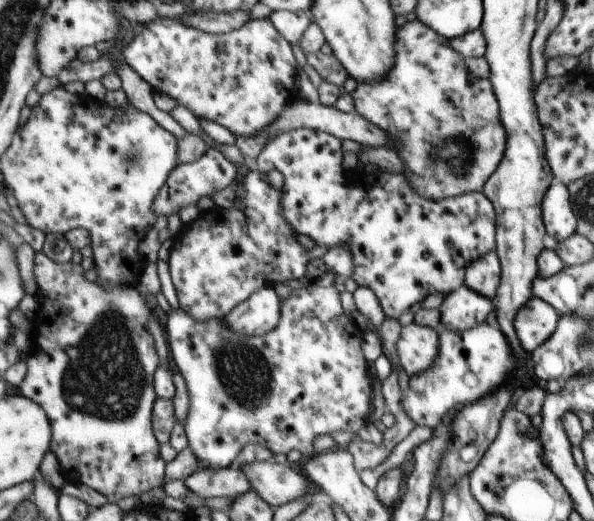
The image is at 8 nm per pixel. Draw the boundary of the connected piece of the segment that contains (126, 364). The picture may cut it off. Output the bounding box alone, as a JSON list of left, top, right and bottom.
[20,251,168,504]

